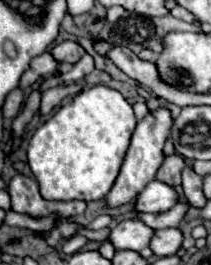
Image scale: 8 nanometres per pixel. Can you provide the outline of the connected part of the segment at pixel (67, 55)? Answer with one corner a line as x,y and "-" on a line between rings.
64,40
64,42
60,42
60,44
54,44
54,46
50,48
50,54
54,56
56,62
76,64
76,62
86,54
86,50
84,50
78,42
74,42
74,40

